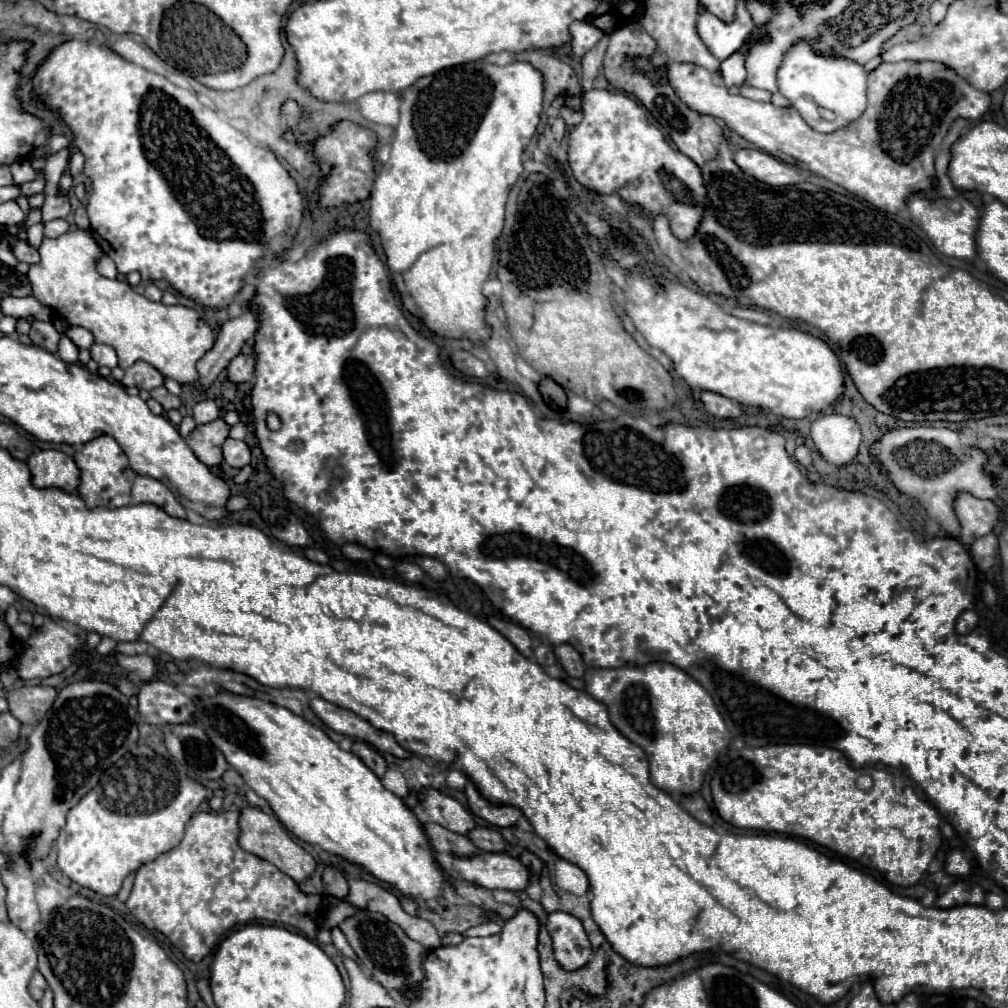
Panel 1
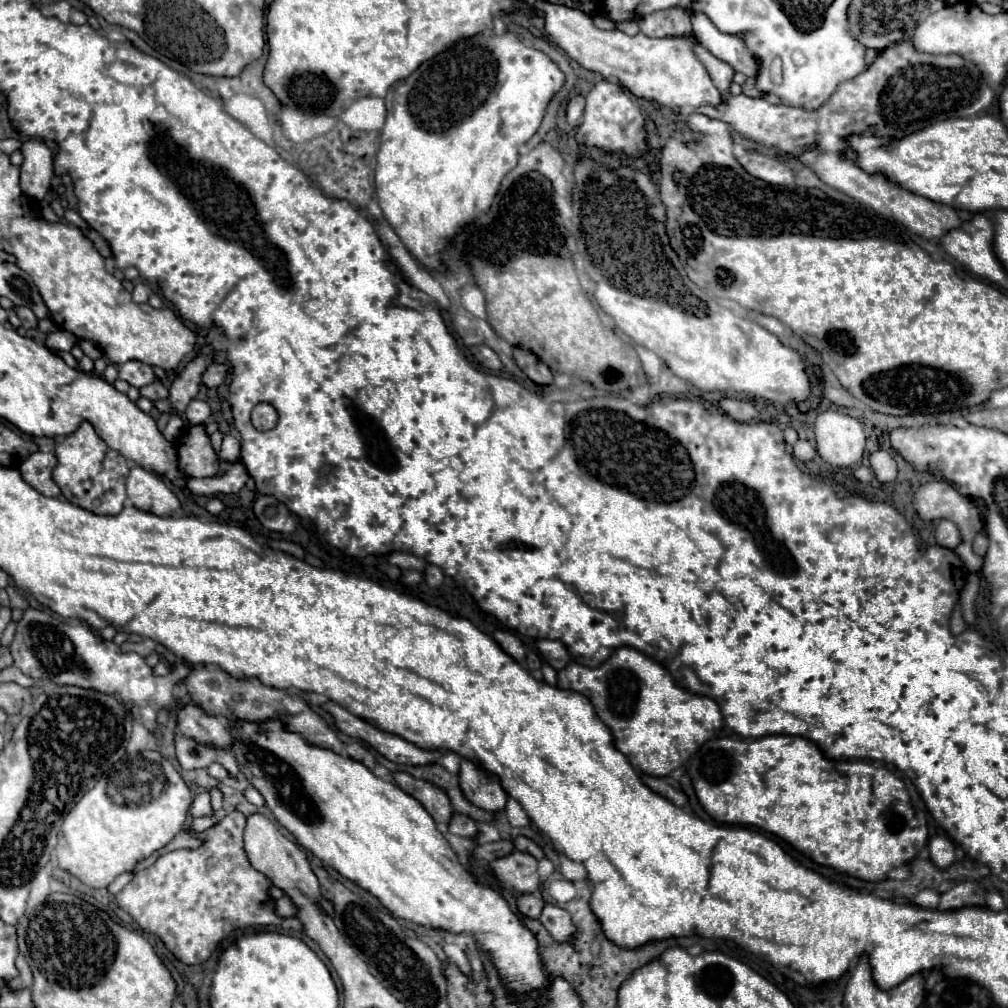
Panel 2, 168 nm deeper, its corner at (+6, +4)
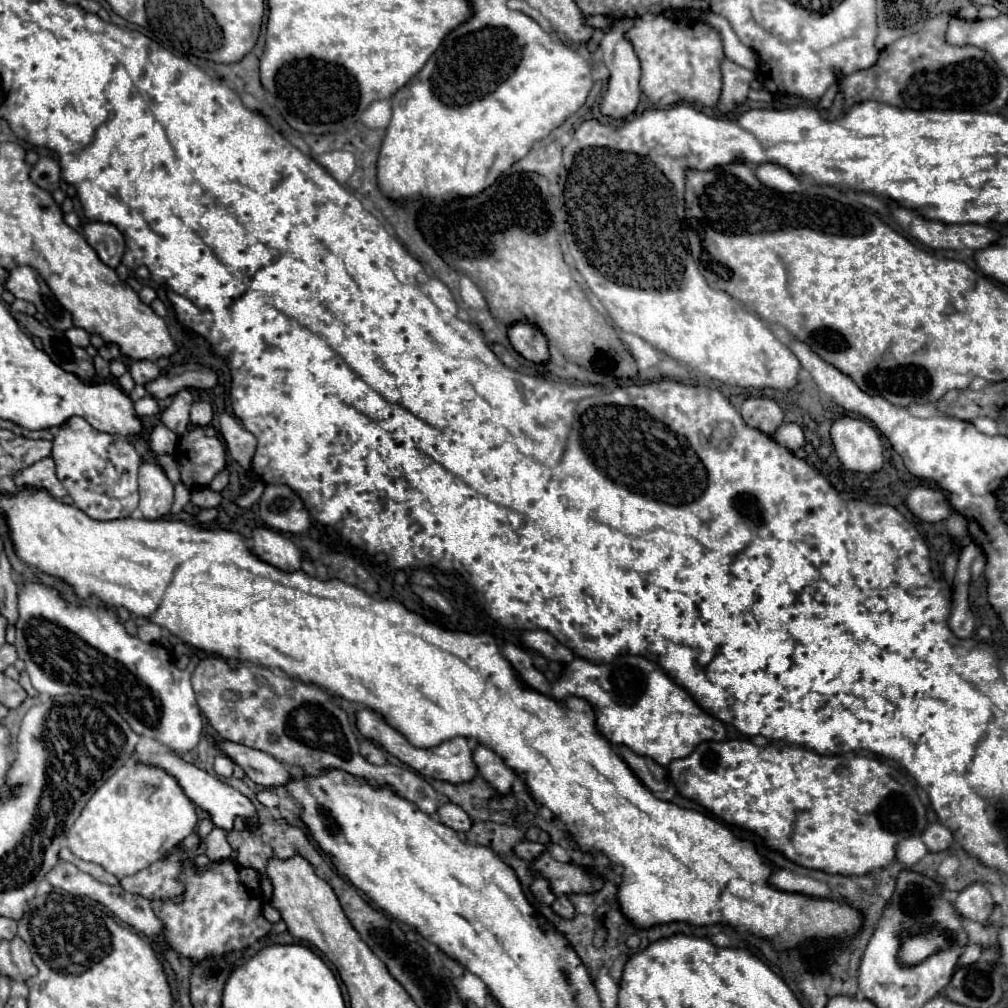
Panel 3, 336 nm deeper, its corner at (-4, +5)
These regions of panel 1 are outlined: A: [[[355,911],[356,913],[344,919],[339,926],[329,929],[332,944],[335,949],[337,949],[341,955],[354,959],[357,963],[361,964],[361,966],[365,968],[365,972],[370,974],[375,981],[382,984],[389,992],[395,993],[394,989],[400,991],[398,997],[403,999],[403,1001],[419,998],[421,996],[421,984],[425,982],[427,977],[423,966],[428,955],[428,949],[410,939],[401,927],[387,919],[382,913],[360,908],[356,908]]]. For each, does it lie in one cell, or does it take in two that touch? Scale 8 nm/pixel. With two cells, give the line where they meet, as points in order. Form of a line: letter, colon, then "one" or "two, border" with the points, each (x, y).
A: two, border (339, 926), (347, 943), (361, 963)

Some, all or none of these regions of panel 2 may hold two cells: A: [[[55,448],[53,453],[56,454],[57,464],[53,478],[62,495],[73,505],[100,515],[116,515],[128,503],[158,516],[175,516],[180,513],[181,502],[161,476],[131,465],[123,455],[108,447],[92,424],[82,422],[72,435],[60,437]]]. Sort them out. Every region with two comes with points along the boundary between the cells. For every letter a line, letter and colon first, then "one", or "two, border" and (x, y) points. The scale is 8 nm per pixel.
A: two, border (131, 465), (125, 480), (126, 500), (128, 502)

